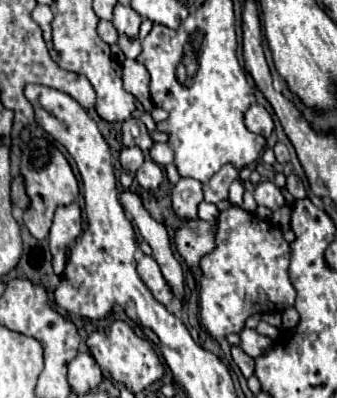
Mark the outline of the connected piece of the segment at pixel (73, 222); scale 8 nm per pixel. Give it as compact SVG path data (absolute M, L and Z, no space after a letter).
M71 203L67 207L59 207L55 211L53 227L49 233L49 245L53 255L53 271L55 275L61 275L67 261L67 245L73 245L75 239L81 235L81 209L77 203Z

